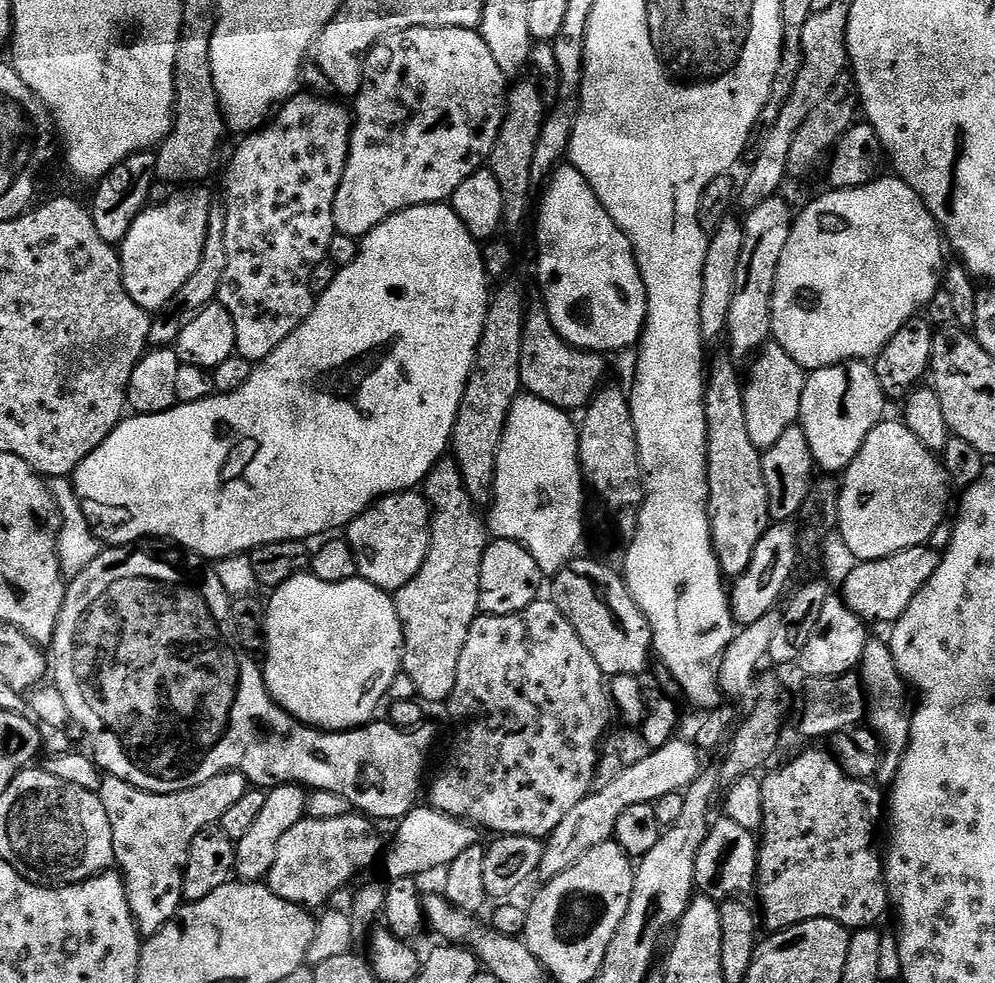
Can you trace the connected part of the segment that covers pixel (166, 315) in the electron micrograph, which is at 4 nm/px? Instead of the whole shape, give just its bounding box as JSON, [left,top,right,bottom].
[148,202,226,348]

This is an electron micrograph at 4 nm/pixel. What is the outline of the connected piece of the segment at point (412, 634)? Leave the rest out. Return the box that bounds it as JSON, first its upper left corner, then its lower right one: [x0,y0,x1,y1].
[394,458,490,705]

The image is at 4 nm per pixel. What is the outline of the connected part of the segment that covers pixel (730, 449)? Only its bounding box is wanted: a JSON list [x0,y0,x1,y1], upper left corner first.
[704,355,770,577]

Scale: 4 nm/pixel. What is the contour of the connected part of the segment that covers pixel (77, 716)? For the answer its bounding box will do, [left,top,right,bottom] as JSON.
[50,546,432,821]

